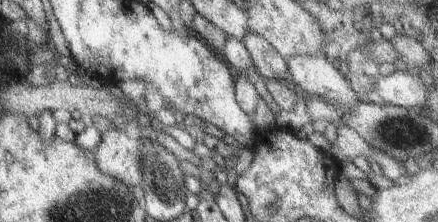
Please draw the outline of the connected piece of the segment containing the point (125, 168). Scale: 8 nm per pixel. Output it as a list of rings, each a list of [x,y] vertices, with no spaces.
[[[110,127],[105,130],[92,152],[96,168],[100,170],[100,174],[106,174],[106,176],[110,176],[110,178],[114,178],[126,186],[140,186],[140,160],[144,151],[141,151],[139,147],[143,140],[126,136],[122,127]]]

